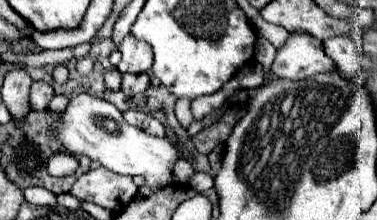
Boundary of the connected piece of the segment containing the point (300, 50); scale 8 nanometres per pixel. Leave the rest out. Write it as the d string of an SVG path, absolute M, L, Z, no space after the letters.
M306 33L290 35L284 47L278 49L274 61L276 77L284 77L290 81L302 81L318 73L332 73L332 71L336 71L336 65L326 55L322 41Z

